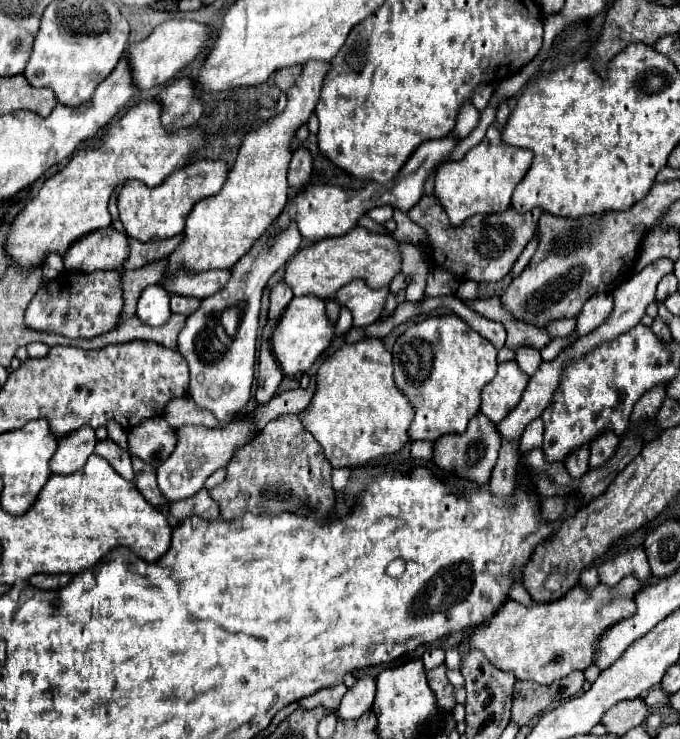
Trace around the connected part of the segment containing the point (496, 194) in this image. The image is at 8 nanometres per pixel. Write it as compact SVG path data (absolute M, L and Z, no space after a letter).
M490 126L484 140L474 146L462 160L444 162L434 176L434 194L446 208L452 224L462 224L474 214L502 212L510 204L512 190L522 180L532 164L532 152L502 142L502 134L496 126Z

